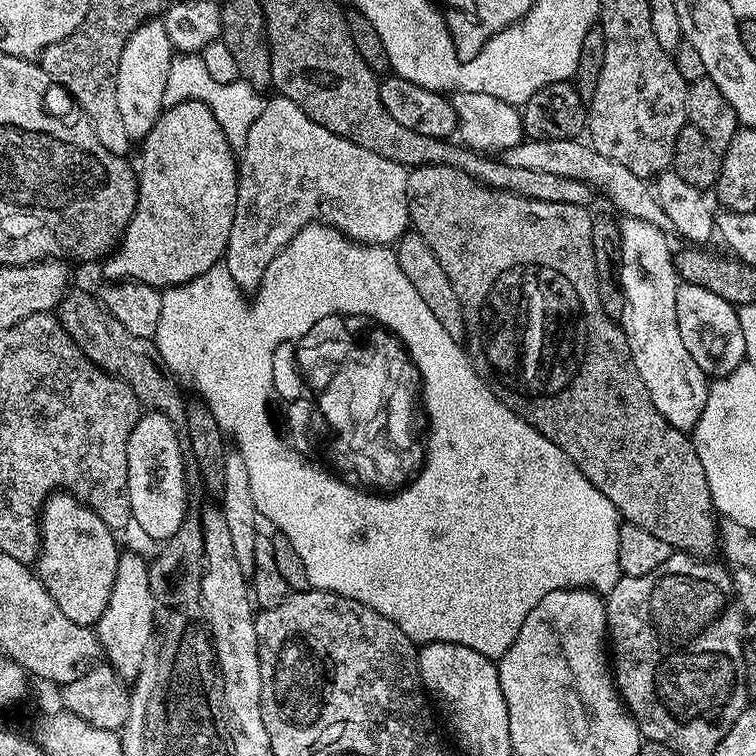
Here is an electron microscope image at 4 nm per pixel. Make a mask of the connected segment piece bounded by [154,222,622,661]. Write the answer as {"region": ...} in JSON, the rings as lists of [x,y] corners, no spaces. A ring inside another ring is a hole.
{"region":[[[313,222],[306,225],[277,254],[274,262],[270,262],[260,287],[255,289],[253,296],[256,297],[249,308],[244,296],[245,293],[232,281],[223,263],[215,264],[213,268],[206,270],[206,274],[190,282],[163,289],[162,318],[158,322],[154,337],[156,349],[162,354],[173,376],[184,382],[192,380],[193,386],[196,387],[195,395],[204,401],[210,414],[214,414],[218,426],[231,439],[232,436],[236,439],[235,451],[240,452],[245,459],[250,474],[254,506],[265,521],[268,519],[273,524],[271,527],[275,531],[290,538],[294,550],[298,550],[298,558],[302,558],[306,566],[306,578],[313,589],[342,594],[378,610],[378,614],[390,618],[390,622],[394,622],[394,626],[398,626],[398,630],[402,630],[402,634],[409,636],[417,645],[452,642],[458,646],[470,646],[470,650],[478,650],[478,654],[486,654],[494,661],[499,661],[500,657],[506,654],[506,650],[510,650],[514,638],[518,638],[518,630],[522,630],[522,622],[526,622],[526,614],[530,614],[530,610],[534,610],[534,606],[538,606],[538,602],[554,590],[590,588],[601,594],[614,590],[622,575],[618,558],[618,534],[622,523],[620,511],[617,509],[615,512],[608,512],[608,508],[596,508],[596,504],[592,504],[592,484],[578,470],[578,466],[574,466],[572,459],[562,450],[558,450],[558,446],[554,446],[550,438],[534,430],[534,426],[530,426],[517,412],[506,407],[489,390],[488,383],[473,368],[461,341],[450,338],[450,334],[442,330],[442,322],[438,322],[438,318],[434,318],[434,314],[426,307],[426,302],[418,298],[418,290],[414,290],[410,278],[402,274],[402,266],[398,266],[398,258],[391,247],[361,244],[349,238],[339,228],[333,228],[324,222]],[[338,310],[374,314],[386,324],[390,324],[390,328],[374,336],[372,344],[358,356],[348,356],[344,372],[350,372],[350,380],[334,380],[334,392],[338,392],[342,400],[338,398],[334,400],[334,404],[330,404],[334,406],[332,410],[336,410],[338,414],[328,412],[328,416],[344,432],[340,442],[336,444],[336,460],[330,462],[330,466],[334,468],[314,468],[312,460],[302,458],[304,462],[300,462],[276,440],[266,418],[264,402],[270,390],[270,366],[274,366],[274,358],[280,346],[288,344],[292,348],[294,364],[300,364],[302,342],[306,342],[318,332],[334,332],[334,324],[338,324]],[[556,504],[564,504],[564,508],[568,508],[568,504],[592,504],[592,512],[544,512],[544,508],[556,508]],[[512,520],[520,520],[520,536],[524,536],[524,560],[520,560],[520,540],[512,536]]]}

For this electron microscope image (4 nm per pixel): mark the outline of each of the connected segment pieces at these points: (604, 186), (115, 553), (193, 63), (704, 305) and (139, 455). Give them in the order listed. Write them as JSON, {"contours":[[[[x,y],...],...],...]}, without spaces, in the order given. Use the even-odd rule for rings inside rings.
{"contours":[[[[525,138],[520,143],[505,148],[502,159],[506,166],[526,166],[526,170],[543,170],[546,174],[562,174],[564,178],[578,178],[589,184],[599,195],[601,192],[620,211],[621,217],[638,218],[642,222],[650,222],[661,230],[669,227],[666,210],[662,210],[662,206],[656,200],[649,181],[638,174],[630,174],[630,170],[626,170],[626,166],[618,166],[618,162],[610,162],[610,158],[598,154],[591,143],[583,139]]],[[[63,490],[52,493],[44,501],[44,506],[40,510],[38,519],[40,521],[40,554],[36,557],[34,565],[36,575],[40,577],[40,581],[44,584],[44,589],[50,594],[50,598],[54,598],[58,610],[62,610],[62,614],[66,614],[66,618],[70,618],[70,622],[78,622],[79,624],[87,624],[89,626],[96,625],[106,610],[106,602],[110,602],[110,590],[114,590],[114,578],[118,574],[118,562],[120,561],[122,548],[118,543],[117,533],[113,529],[108,528],[106,522],[102,522],[102,518],[98,518],[98,514],[94,514],[94,510],[90,510],[81,500],[77,500],[71,492]]],[[[179,53],[173,57],[170,73],[167,74],[165,105],[181,104],[184,101],[201,101],[214,114],[218,126],[222,126],[229,146],[233,150],[243,150],[246,146],[246,134],[250,134],[250,126],[258,122],[258,114],[262,114],[265,97],[244,79],[234,82],[217,82],[210,76],[206,64],[195,53]]],[[[681,283],[676,290],[676,313],[678,314],[678,334],[682,334],[682,343],[690,350],[690,358],[698,362],[698,366],[709,378],[730,374],[739,364],[745,363],[744,351],[746,342],[742,342],[742,326],[736,308],[726,298],[718,298],[718,294],[710,294],[710,290],[702,290],[702,286],[690,286]]],[[[148,410],[141,415],[139,422],[134,426],[134,430],[130,430],[130,442],[128,443],[128,497],[130,498],[130,510],[132,511],[132,520],[135,527],[141,532],[150,534],[152,539],[157,542],[163,542],[172,535],[184,524],[186,519],[186,513],[184,511],[188,508],[188,492],[184,489],[184,454],[186,458],[186,452],[180,449],[180,440],[176,437],[177,425],[173,421],[167,420],[162,413],[155,410]]]]}

